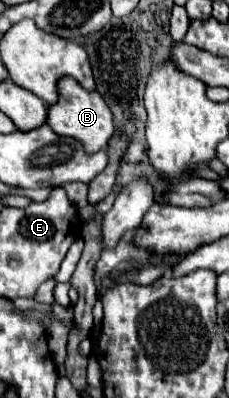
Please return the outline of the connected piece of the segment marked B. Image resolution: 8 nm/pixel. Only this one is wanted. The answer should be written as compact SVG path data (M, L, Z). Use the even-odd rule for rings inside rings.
M61 78L59 82L59 100L57 104L49 106L49 122L47 122L57 134L75 138L77 142L83 144L87 154L105 150L109 146L109 140L115 136L115 124L113 124L113 114L101 94L89 92L83 86L77 86L73 78Z

